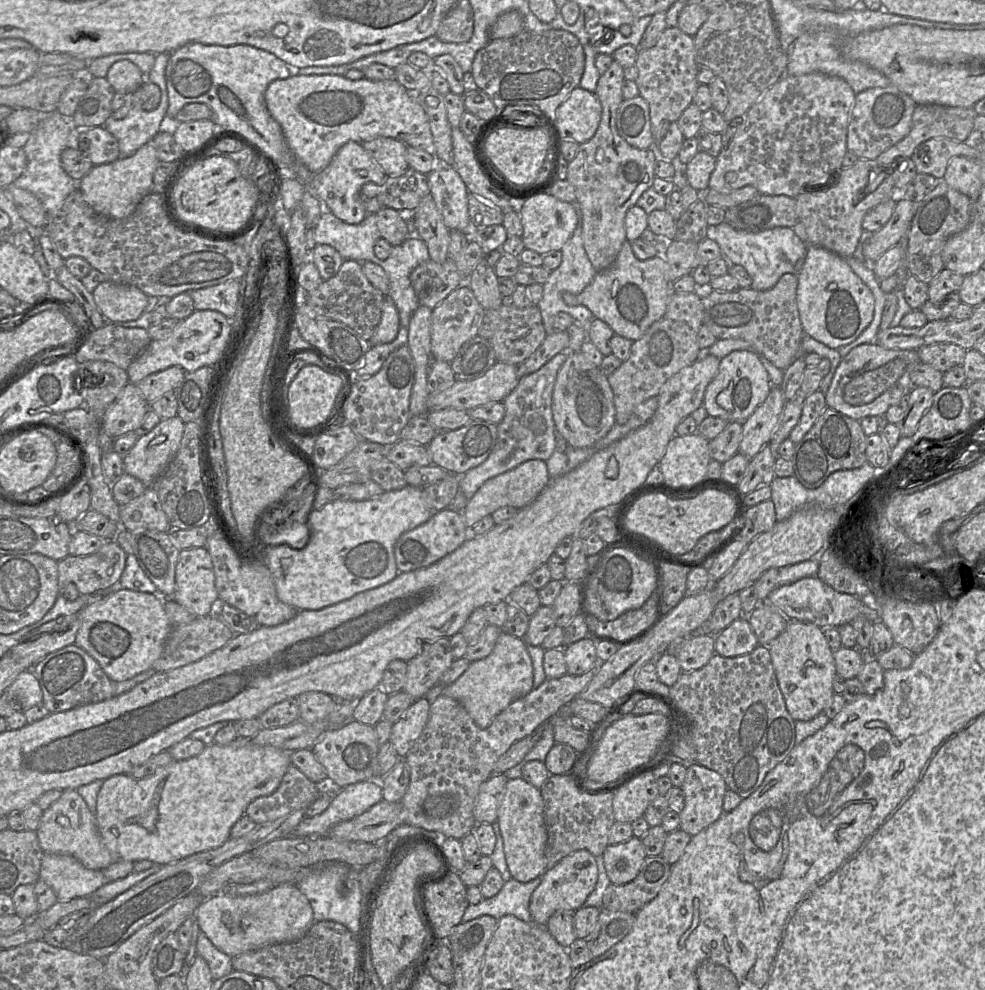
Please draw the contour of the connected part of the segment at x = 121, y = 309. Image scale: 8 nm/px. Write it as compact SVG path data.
M110 280L100 283L92 295L102 316L113 323L138 319L148 303L148 296L136 286Z

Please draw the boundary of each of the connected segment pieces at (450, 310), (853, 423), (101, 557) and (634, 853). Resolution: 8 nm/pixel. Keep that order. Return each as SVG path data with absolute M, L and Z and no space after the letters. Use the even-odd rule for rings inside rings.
M468 286L456 288L433 308L431 315L432 360L450 363L465 342L478 336L479 327L483 323L484 311Z
M827 407L802 440L795 444L791 457L793 476L806 488L818 488L835 471L856 469L864 465L866 435L858 420Z
M114 539L105 541L104 544L101 546L101 548L95 553L92 553L92 554L89 554L86 556L71 556L71 555L67 556L66 558L58 561L58 586L60 589L60 593L61 593L61 589L63 589L68 583L74 583L76 585L76 587L78 588L78 591L80 594L92 594L98 590L108 588L108 587L112 586L113 584L118 583L119 579L125 569L126 558L127 558L126 552Z
M633 836L626 842L608 845L602 857L610 882L624 885L638 875L646 853L641 839Z

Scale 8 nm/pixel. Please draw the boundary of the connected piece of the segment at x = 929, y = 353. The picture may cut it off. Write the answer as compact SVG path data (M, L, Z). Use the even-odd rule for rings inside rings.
M935 343L917 349L922 363L928 364L942 373L955 366L961 366L966 355L965 349L952 343Z

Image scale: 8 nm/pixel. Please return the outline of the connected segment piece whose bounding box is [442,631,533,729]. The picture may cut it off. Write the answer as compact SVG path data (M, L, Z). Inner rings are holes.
M502 631L491 654L471 662L468 669L454 683L444 687L442 695L461 703L474 723L484 729L514 700L532 690L533 665L525 641Z

